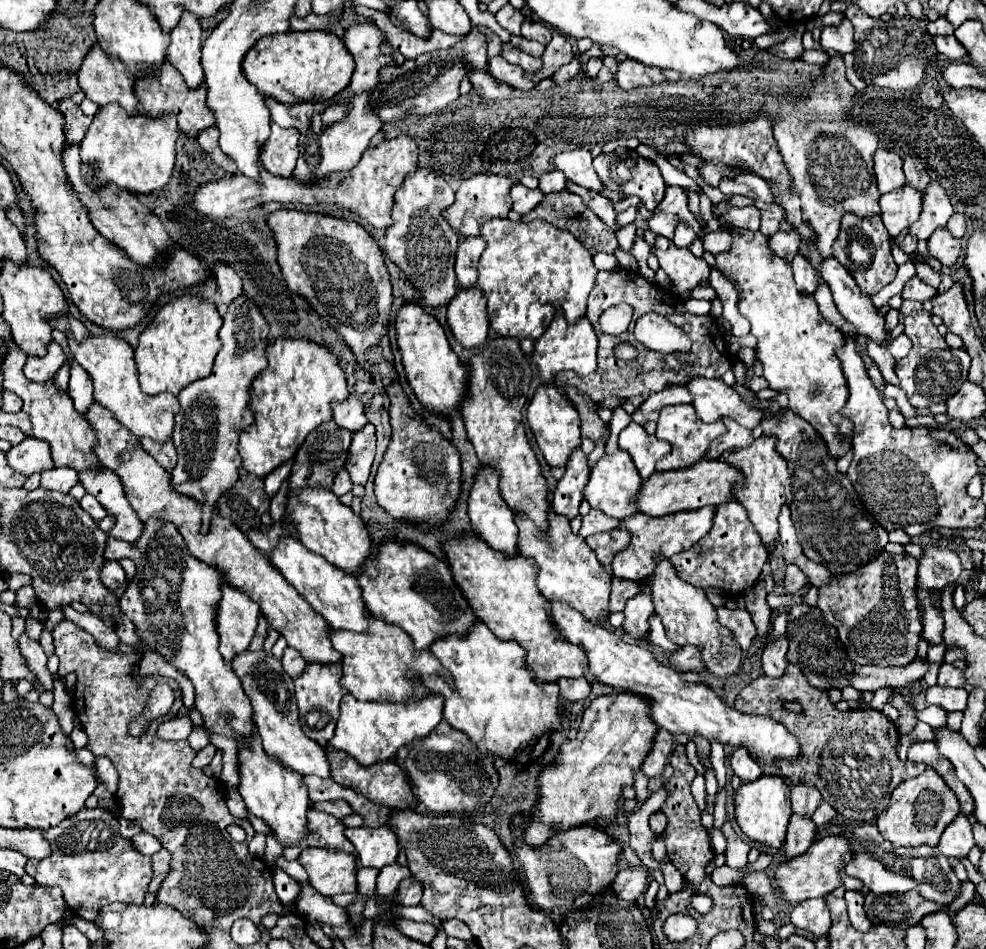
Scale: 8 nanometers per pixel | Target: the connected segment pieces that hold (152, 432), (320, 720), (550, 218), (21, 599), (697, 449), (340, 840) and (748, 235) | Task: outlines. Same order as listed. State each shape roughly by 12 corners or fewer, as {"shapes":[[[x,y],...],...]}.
{"shapes":[[[67,333],[95,401],[137,439],[163,443],[175,395],[145,395],[133,347],[115,335]],[[307,663],[293,679],[303,733],[335,731],[341,665]],[[567,189],[545,195],[523,221],[569,231],[593,255],[615,253],[615,233]],[[31,585],[17,589],[17,605],[31,607],[37,603]],[[693,405],[661,409],[655,437],[671,453],[657,471],[685,469],[703,459],[723,423],[703,423]],[[311,809],[303,841],[285,847],[287,861],[307,847],[347,851],[355,847],[343,835],[343,823]],[[731,229],[717,269],[737,281],[769,389],[831,457],[841,415],[845,337],[765,235]]]}

